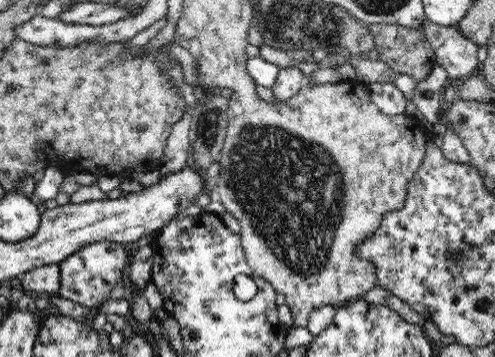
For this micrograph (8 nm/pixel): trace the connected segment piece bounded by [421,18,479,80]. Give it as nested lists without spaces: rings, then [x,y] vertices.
[[[427,18],[421,28],[434,49],[437,64],[446,71],[449,80],[477,73],[477,44],[462,36],[455,27],[437,25]]]

